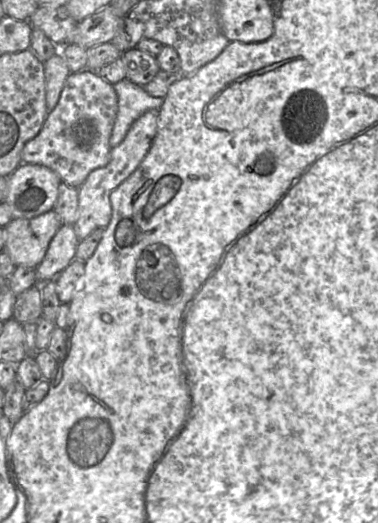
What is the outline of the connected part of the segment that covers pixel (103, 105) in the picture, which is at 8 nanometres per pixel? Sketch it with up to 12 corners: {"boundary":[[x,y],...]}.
{"boundary":[[70,72],[22,162],[79,188],[110,159],[118,101]]}

